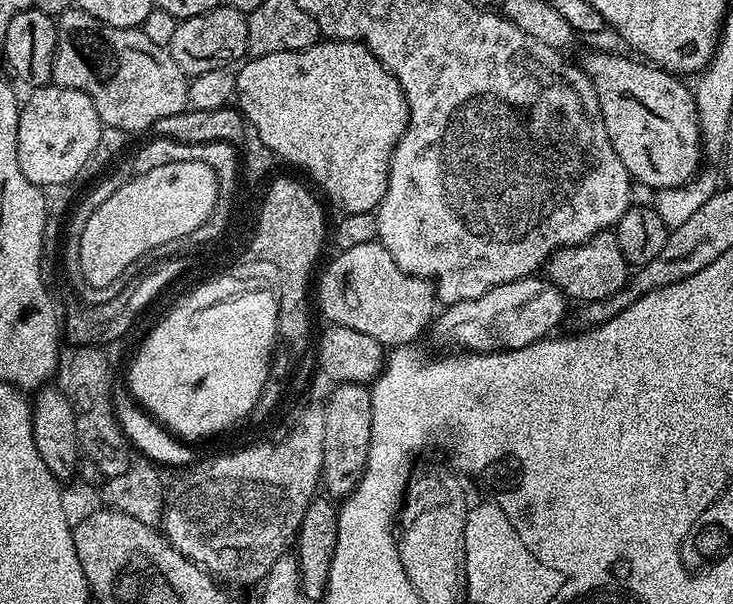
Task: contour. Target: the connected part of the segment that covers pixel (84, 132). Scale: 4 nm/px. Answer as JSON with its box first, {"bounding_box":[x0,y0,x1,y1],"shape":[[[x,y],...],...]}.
{"bounding_box":[16,86,102,188],"shape":[[[45,86],[29,93],[20,110],[16,135],[18,166],[30,182],[41,188],[54,183],[72,184],[98,144],[102,129],[98,110],[86,94],[73,88]]]}

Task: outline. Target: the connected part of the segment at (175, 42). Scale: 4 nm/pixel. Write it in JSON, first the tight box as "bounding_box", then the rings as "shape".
{"bounding_box":[167,6,248,78],"shape":[[[221,6],[206,14],[186,18],[177,23],[167,50],[189,78],[206,74],[206,70],[232,68],[245,59],[248,51],[248,17],[237,8]]]}

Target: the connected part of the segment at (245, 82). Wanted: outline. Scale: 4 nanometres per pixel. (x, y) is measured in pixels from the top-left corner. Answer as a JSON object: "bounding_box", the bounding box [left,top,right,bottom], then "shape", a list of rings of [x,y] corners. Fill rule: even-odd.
{"bounding_box":[236,38,408,213],"shape":[[[324,38],[297,52],[275,52],[274,54],[245,59],[236,72],[236,100],[240,111],[244,113],[245,121],[252,125],[254,130],[258,130],[262,142],[273,151],[274,156],[281,161],[284,159],[286,163],[293,164],[296,168],[301,168],[304,172],[308,172],[309,178],[307,177],[307,179],[317,189],[320,187],[341,208],[339,210],[341,213],[375,213],[376,209],[379,208],[388,189],[392,152],[408,125],[408,103],[398,78],[394,74],[390,74],[390,70],[386,70],[386,66],[382,66],[382,62],[378,62],[378,58],[365,44],[360,43],[359,40],[330,40]]]}

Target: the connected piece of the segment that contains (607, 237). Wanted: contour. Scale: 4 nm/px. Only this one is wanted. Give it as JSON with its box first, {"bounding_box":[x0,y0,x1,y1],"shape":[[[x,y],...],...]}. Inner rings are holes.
{"bounding_box":[546,231,630,302],"shape":[[[615,231],[600,232],[591,236],[585,244],[575,244],[573,248],[559,248],[553,252],[546,265],[546,279],[569,301],[584,300],[595,302],[607,300],[615,292],[628,287],[630,265],[618,250]]]}

